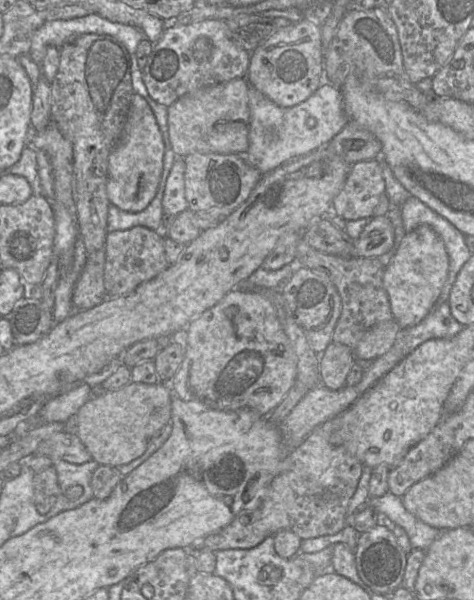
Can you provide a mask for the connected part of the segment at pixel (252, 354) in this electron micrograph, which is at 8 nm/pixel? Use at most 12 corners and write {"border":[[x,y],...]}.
{"border":[[231,290],[194,318],[170,382],[268,416],[297,357],[272,303]]}

